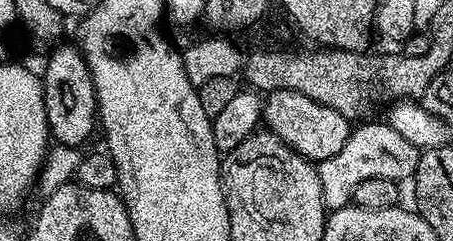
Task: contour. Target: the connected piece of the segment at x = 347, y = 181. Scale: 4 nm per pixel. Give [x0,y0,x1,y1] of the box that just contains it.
[317,121,420,210]

